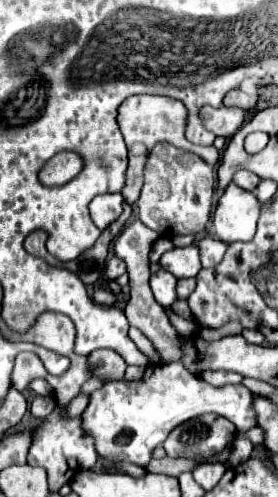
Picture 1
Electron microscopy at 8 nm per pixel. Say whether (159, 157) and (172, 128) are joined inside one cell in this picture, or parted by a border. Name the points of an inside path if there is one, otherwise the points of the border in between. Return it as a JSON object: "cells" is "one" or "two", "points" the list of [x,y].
{"cells":"two","points":[[134,206],[140,197],[144,183],[143,171],[147,155],[157,143],[171,143],[175,147],[195,152],[206,162],[216,167]]}

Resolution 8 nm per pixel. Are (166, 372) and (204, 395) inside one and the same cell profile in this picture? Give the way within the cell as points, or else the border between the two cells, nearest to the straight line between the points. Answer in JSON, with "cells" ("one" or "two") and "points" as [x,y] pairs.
{"cells":"one","points":[[196,397]]}

